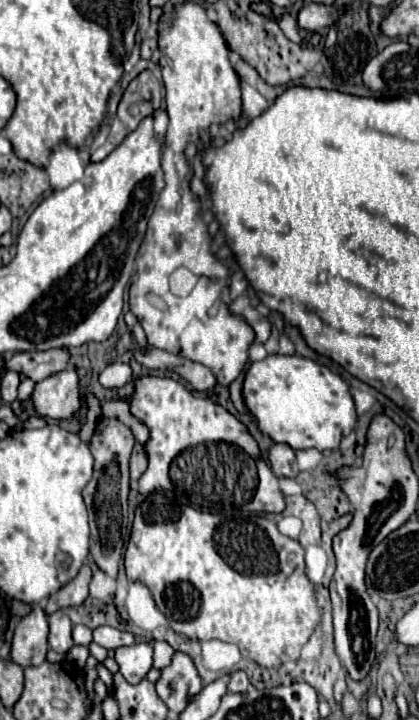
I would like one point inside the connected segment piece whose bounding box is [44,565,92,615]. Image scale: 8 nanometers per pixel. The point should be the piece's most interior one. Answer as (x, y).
(75, 593)

